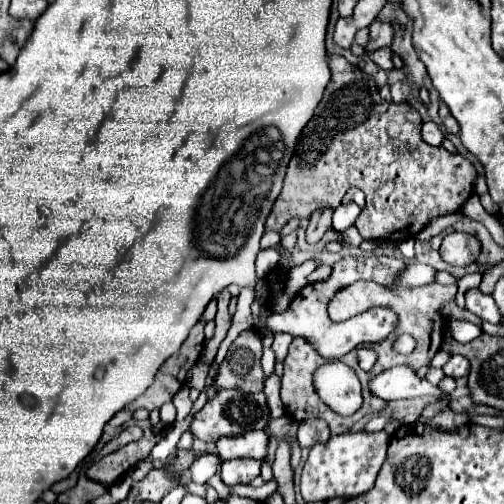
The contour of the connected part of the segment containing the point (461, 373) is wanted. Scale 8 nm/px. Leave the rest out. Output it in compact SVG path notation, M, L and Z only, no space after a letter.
M453 355L445 365L443 365L443 371L445 375L453 377L453 379L459 379L459 377L465 377L469 375L469 359L463 357L463 355Z

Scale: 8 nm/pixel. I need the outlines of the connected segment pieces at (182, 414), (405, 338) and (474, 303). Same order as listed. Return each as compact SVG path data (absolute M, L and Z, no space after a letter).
M183 385L179 389L179 393L173 397L173 403L177 407L177 421L183 421L187 417L187 413L189 413L191 405L193 405L191 399L189 399L189 387L187 385Z
M403 334L396 339L394 349L402 354L409 354L415 348L416 342L409 334Z
M477 287L465 291L465 307L471 313L475 313L477 317L481 317L483 321L489 321L489 323L497 323L501 319L493 297L481 293Z

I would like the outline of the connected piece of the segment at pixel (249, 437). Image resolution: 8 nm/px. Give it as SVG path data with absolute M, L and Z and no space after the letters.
M245 431L243 435L235 437L221 437L217 443L217 455L227 461L227 459L257 459L265 461L267 457L267 445L269 445L269 435L265 431Z

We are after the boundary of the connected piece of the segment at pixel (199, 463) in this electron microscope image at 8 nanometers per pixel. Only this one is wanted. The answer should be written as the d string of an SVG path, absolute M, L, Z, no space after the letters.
M207 453L207 455L199 457L189 469L189 475L191 475L193 483L199 483L199 485L207 483L209 477L213 477L217 473L219 463L221 463L221 459L215 453Z

